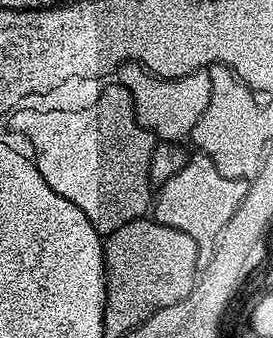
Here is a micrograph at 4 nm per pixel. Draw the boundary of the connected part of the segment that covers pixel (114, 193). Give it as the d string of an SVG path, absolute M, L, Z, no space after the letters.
M68 81L52 105L40 97L36 109L24 109L24 113L16 113L16 117L28 125L50 187L54 187L62 199L70 199L99 233L113 233L134 221L134 211L140 207L134 193L136 183L122 183L122 175L128 179L136 175L136 163L152 157L158 141L149 129L136 129L139 123L132 112L129 91L122 86L116 89L116 85L96 85L96 81L76 81L76 85Z

